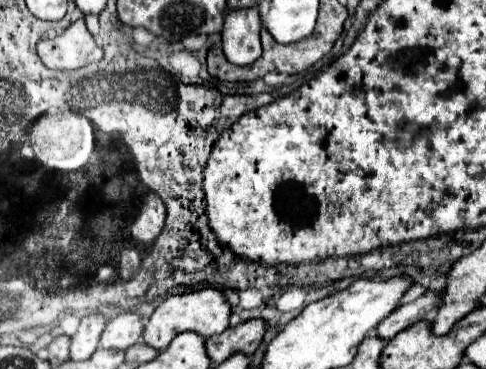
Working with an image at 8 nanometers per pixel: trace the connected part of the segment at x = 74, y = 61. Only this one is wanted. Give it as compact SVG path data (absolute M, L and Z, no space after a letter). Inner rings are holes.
M76 20L58 38L40 40L38 56L52 70L76 70L100 62L104 48L94 42L84 20Z

